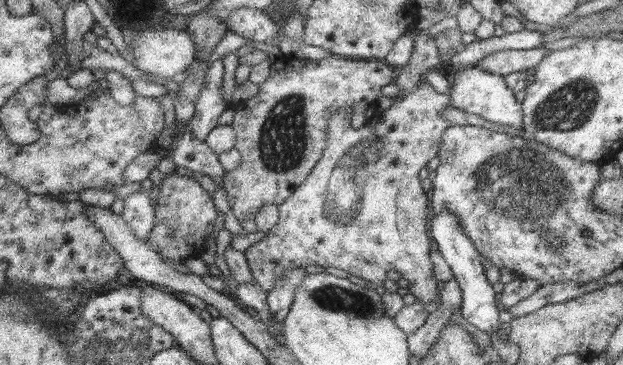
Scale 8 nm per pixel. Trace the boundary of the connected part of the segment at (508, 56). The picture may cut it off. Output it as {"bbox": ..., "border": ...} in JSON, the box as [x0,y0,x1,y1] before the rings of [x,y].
{"bbox":[475,45,552,77],"border":[[[542,45],[535,49],[520,50],[519,52],[500,50],[482,58],[475,67],[481,67],[503,77],[511,72],[521,72],[533,68],[551,53],[552,51],[545,49]]]}

